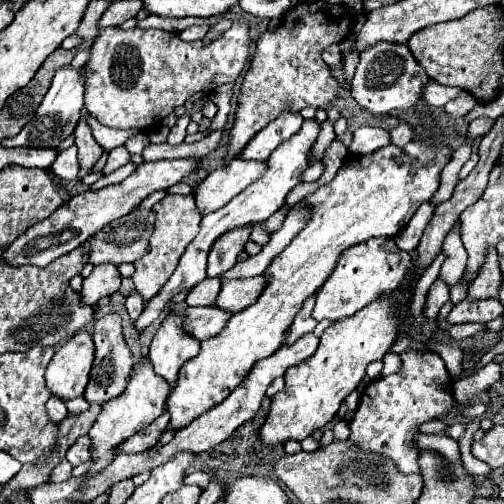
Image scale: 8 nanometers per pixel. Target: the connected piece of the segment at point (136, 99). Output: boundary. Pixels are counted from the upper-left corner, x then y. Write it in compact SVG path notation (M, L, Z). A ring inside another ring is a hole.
M234 22L230 30L216 36L212 42L196 40L184 42L174 32L164 30L118 30L106 28L94 40L90 52L90 60L86 64L86 94L84 94L84 108L92 114L100 124L120 130L154 130L162 124L162 120L174 112L176 106L182 106L190 96L202 92L210 94L218 86L234 82L240 72L246 68L250 60L250 30L242 22Z

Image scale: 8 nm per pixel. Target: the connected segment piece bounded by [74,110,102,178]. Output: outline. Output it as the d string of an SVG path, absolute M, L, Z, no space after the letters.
M82 110L82 116L80 116L80 122L74 130L74 144L78 148L78 160L82 164L82 170L80 170L80 178L84 178L90 168L98 162L98 158L102 156L102 148L100 144L92 138L92 132L90 132L90 126L88 126L88 114L86 110Z

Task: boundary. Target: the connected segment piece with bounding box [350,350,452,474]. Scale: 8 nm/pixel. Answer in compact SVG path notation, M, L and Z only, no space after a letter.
M406 350L400 354L402 370L392 376L376 378L366 386L360 398L356 416L350 422L350 440L364 452L384 454L392 458L404 474L420 474L418 456L422 450L414 448L418 426L446 414L452 406L452 380L444 360L434 352Z

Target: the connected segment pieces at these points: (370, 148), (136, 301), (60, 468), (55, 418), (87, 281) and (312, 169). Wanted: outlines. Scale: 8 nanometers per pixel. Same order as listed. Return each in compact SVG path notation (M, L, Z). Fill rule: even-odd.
M358 128L352 136L352 144L348 146L348 152L352 154L370 154L382 146L388 146L390 138L388 132L382 128Z
M132 290L132 292L128 294L128 298L126 298L126 310L128 310L128 314L130 314L130 320L136 320L136 318L142 314L142 310L144 310L144 300L142 300L142 296L140 296L136 290Z
M64 459L52 470L51 481L60 483L67 480L72 476L72 469L72 465L66 459Z
M51 396L46 403L46 410L51 422L60 423L68 414L65 403L56 396Z
M94 266L92 274L84 278L82 290L78 290L84 306L96 306L102 296L110 296L120 288L120 274L116 266Z
M314 162L314 164L310 164L306 168L306 174L302 176L302 182L314 182L314 180L318 180L322 176L322 172L324 172L324 164L322 162Z

